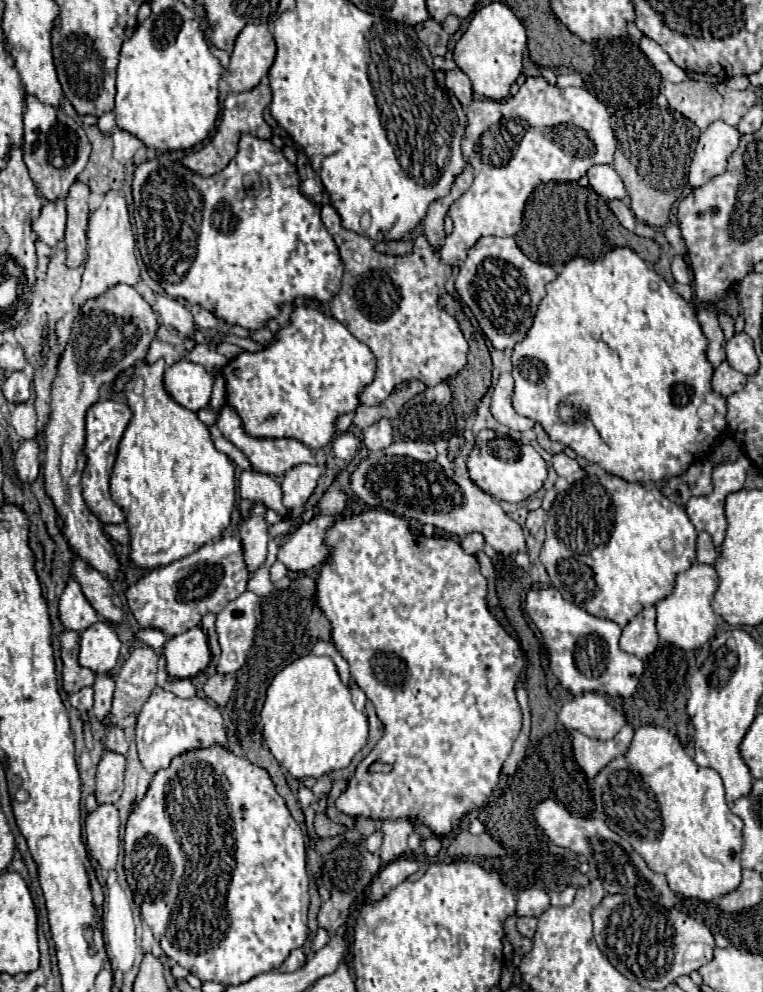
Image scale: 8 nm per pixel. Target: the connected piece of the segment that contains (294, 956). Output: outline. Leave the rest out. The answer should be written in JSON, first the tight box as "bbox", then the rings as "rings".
{"bbox":[278,948,306,972],"rings":[[[298,948],[298,950],[290,952],[290,956],[284,960],[284,964],[282,964],[278,970],[280,970],[280,972],[296,972],[296,970],[300,970],[300,968],[304,966],[304,962],[306,962],[306,956],[304,956],[304,952]]]}

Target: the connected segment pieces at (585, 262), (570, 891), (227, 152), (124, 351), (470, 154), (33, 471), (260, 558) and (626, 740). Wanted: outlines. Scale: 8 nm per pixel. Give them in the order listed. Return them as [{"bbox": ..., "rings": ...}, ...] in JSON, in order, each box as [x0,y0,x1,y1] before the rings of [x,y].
[{"bbox":[512,248,726,486],"rings":[[[614,248],[596,260],[576,256],[564,266],[564,270],[556,276],[556,280],[546,286],[546,296],[538,306],[538,312],[534,316],[530,332],[526,334],[526,340],[522,340],[522,344],[516,344],[512,350],[512,378],[514,378],[512,404],[520,416],[540,422],[552,440],[570,446],[578,456],[598,464],[606,472],[626,482],[666,486],[670,478],[682,476],[682,472],[686,472],[686,468],[696,458],[708,456],[714,450],[720,434],[726,430],[726,400],[710,388],[714,368],[706,360],[706,346],[708,340],[700,330],[694,308],[680,294],[676,294],[660,274],[648,268],[646,262],[634,250]]]},{"bbox":[550,888,576,906],"rings":[[[566,888],[564,892],[550,892],[550,900],[554,906],[570,906],[574,900],[576,888]]]},{"bbox":[182,80,272,176],"rings":[[[262,80],[256,88],[246,90],[246,92],[238,92],[238,94],[228,94],[228,98],[224,100],[224,110],[222,110],[222,118],[220,124],[216,128],[214,138],[200,148],[198,152],[190,152],[182,158],[182,164],[194,172],[200,172],[202,176],[210,176],[216,174],[218,170],[222,170],[234,156],[236,156],[236,146],[240,140],[240,134],[252,134],[256,138],[264,138],[270,140],[272,138],[272,128],[264,122],[264,110],[266,106],[272,102],[272,90],[268,86],[268,80]]]},{"bbox":[44,284,158,580],"rings":[[[118,284],[116,288],[108,290],[104,296],[100,296],[98,300],[88,300],[82,308],[80,314],[74,320],[72,326],[72,334],[70,340],[62,352],[62,360],[58,364],[58,378],[54,380],[54,388],[52,388],[52,418],[46,426],[46,450],[44,450],[44,486],[46,486],[46,494],[54,500],[54,506],[58,508],[58,512],[62,514],[66,528],[64,534],[70,542],[70,546],[74,548],[74,552],[86,560],[94,570],[102,572],[108,580],[122,580],[124,578],[124,570],[120,566],[118,554],[110,542],[110,538],[104,534],[100,520],[88,510],[84,498],[82,498],[82,488],[80,488],[80,476],[86,464],[86,454],[84,454],[84,416],[86,410],[98,400],[98,390],[104,382],[112,382],[122,370],[130,368],[136,364],[136,360],[142,360],[152,344],[152,340],[156,338],[158,332],[158,318],[152,312],[150,304],[130,286],[126,284]]]},{"bbox":[440,76,616,264],"rings":[[[542,76],[526,78],[518,94],[496,102],[496,100],[474,100],[466,108],[466,132],[462,140],[462,154],[472,166],[472,186],[450,206],[448,216],[454,222],[454,232],[446,236],[440,248],[440,258],[446,264],[460,264],[470,246],[482,236],[514,236],[520,230],[522,210],[532,190],[542,182],[574,182],[586,176],[592,166],[612,164],[616,140],[610,128],[610,116],[606,106],[584,88],[560,88],[548,84]]]},{"bbox":[14,440,40,484],"rings":[[[26,440],[14,458],[14,466],[16,466],[16,474],[20,478],[22,484],[32,484],[38,478],[40,472],[40,446],[36,440]]]},{"bbox":[240,502,268,570],"rings":[[[254,502],[250,516],[240,524],[240,542],[244,548],[244,560],[248,570],[256,570],[266,558],[266,542],[268,542],[268,524],[264,520],[266,506],[264,502]]]},{"bbox":[572,726,634,778],"rings":[[[622,726],[620,732],[610,740],[594,740],[582,732],[572,732],[572,748],[578,766],[586,772],[588,778],[594,778],[612,758],[626,752],[634,736],[634,726]]]}]

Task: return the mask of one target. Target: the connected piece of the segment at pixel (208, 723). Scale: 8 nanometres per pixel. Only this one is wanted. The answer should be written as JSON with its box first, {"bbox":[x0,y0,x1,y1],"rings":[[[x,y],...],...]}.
{"bbox":[136,686,228,774],"rings":[[[156,686],[138,714],[136,746],[142,766],[146,768],[148,774],[154,774],[162,768],[168,768],[170,760],[174,760],[174,756],[180,756],[182,752],[212,748],[212,746],[228,748],[228,738],[224,732],[222,714],[210,700],[200,696],[182,700],[176,694]]]}

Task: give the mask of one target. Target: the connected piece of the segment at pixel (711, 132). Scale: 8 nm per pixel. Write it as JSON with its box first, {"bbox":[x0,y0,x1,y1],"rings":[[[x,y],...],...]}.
{"bbox":[690,122,738,188],"rings":[[[714,122],[700,134],[690,164],[690,186],[698,188],[726,170],[726,160],[738,146],[738,130],[724,122]]]}

